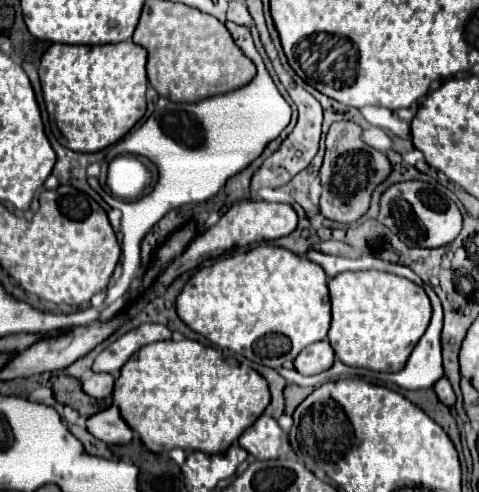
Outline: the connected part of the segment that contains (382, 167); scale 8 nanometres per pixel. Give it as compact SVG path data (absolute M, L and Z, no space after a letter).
M337 121L329 127L325 137L325 159L319 171L321 177L321 215L337 221L337 223L355 223L359 217L363 217L371 205L371 193L379 183L383 183L393 167L389 157L383 151L377 151L369 147L361 139L361 127L353 121Z

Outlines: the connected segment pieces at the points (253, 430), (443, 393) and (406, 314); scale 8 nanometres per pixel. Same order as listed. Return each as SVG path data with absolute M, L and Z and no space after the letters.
M263 413L257 423L253 423L253 427L249 427L241 435L239 443L241 447L245 447L247 453L257 457L259 461L279 459L281 453L291 449L287 433L277 425L275 417L269 413Z
M445 377L445 379L439 379L439 383L435 385L435 393L437 393L437 397L439 397L447 407L453 407L455 401L457 401L457 397L455 397L455 393L453 393L453 387L451 387L451 383L449 383L447 377Z
M357 271L341 273L329 281L333 321L329 343L345 365L371 371L401 371L423 333L429 327L433 309L427 293L413 281L383 273Z

